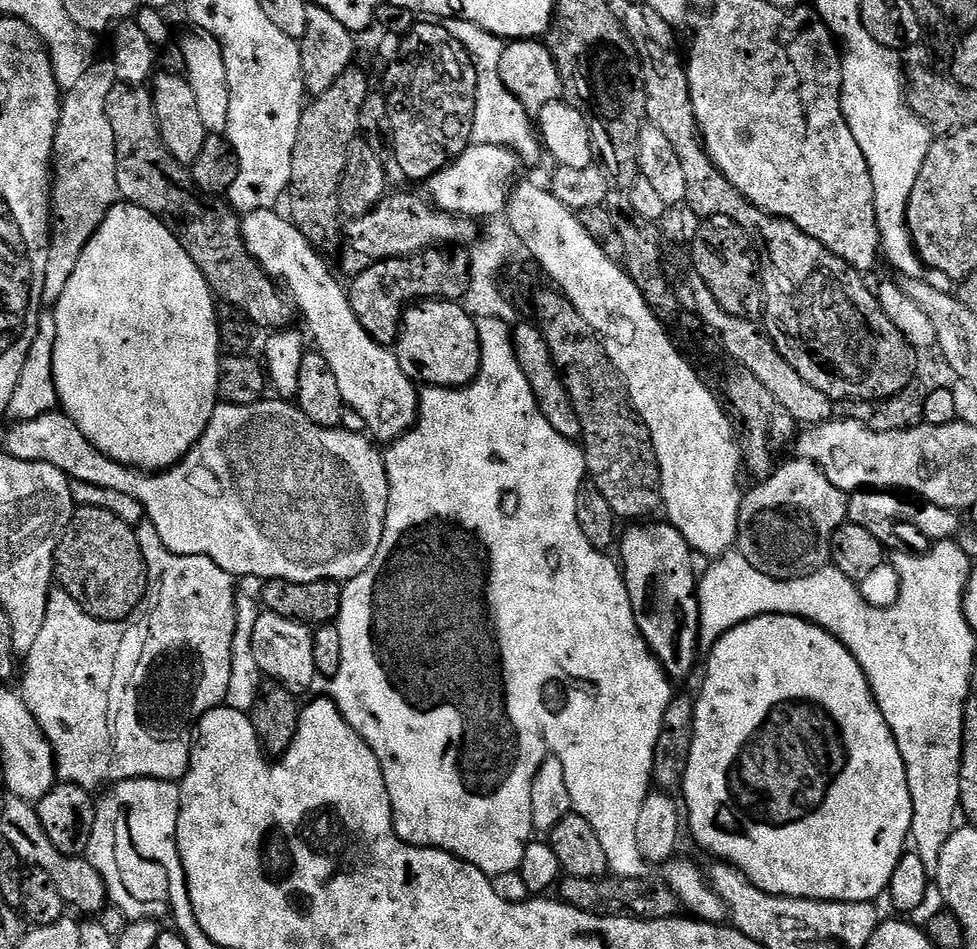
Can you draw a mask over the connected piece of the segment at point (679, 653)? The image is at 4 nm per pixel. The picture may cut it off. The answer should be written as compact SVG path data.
M667 522L650 527L642 524L631 525L625 535L621 535L620 565L624 574L624 584L630 594L631 608L635 624L651 649L652 655L660 663L663 673L674 680L684 680L692 672L696 660L696 648L699 649L699 597L698 580L692 574L692 551L682 534Z

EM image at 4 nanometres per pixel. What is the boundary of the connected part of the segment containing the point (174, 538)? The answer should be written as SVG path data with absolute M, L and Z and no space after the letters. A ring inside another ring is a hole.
M265 398L258 401L257 404L217 403L204 433L200 435L195 446L185 454L184 459L178 464L173 464L171 468L153 472L137 470L126 464L119 464L118 461L111 460L109 456L102 455L84 437L82 430L78 430L78 426L74 426L72 419L65 416L63 411L60 410L47 412L33 420L21 420L11 426L13 428L4 436L3 451L9 452L14 458L52 464L58 470L65 472L71 481L81 480L84 483L92 483L94 486L106 487L109 490L120 490L124 494L132 495L144 507L147 523L152 524L154 530L158 530L158 538L166 546L166 550L170 550L179 556L205 556L210 558L218 566L222 566L222 570L229 572L233 578L257 576L260 582L287 580L289 584L305 584L306 582L318 582L319 580L347 582L358 574L362 574L362 570L366 570L366 566L370 566L370 562L380 545L384 514L388 505L388 475L384 469L381 449L372 448L373 441L367 435L348 432L343 426L323 428L316 425L310 418L301 415L301 411L295 403L284 398Z

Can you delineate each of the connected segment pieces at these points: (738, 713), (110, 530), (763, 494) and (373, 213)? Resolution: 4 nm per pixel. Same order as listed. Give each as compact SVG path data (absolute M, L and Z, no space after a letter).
M774 615L774 616L756 616L756 617L754 617L754 618L753 618L753 619L752 619L752 620L747 620L747 621L746 621L746 622L742 622L742 623L741 623L741 624L739 624L739 625L738 625L738 626L734 626L734 627L733 627L733 628L732 628L732 629L730 629L730 630L729 630L729 632L728 632L728 633L726 633L726 635L724 635L724 636L720 636L720 637L719 637L719 638L718 638L718 642L717 642L717 643L716 643L716 644L714 644L714 645L711 645L711 648L710 648L710 651L709 651L709 652L712 652L712 653L710 653L710 654L709 654L709 656L708 656L708 665L706 665L706 666L705 666L705 668L704 668L704 685L702 685L702 686L701 686L701 688L700 688L700 696L699 696L699 695L697 695L697 696L696 696L696 697L695 697L695 702L696 702L696 709L695 709L695 710L694 710L694 718L693 718L693 719L692 719L692 730L691 730L691 733L690 733L690 739L689 739L689 741L688 741L688 754L687 754L687 757L686 757L686 763L685 763L685 765L684 765L684 778L683 778L683 781L682 781L682 793L683 793L683 792L684 792L684 804L685 804L685 805L684 805L684 804L683 804L683 807L684 807L684 808L685 808L685 809L686 809L686 828L687 828L687 831L688 831L688 828L689 828L689 830L690 830L690 831L692 831L692 836L693 836L693 838L694 838L694 839L696 839L696 840L697 840L697 842L698 842L698 843L700 843L700 844L701 844L701 846L702 846L702 847L704 847L704 848L705 848L705 850L706 850L706 851L708 851L708 852L709 852L709 854L710 854L710 855L712 855L712 858L715 858L715 859L716 859L716 860L717 860L717 861L720 861L720 862L723 862L723 863L726 863L726 864L730 864L730 865L732 865L732 867L734 867L734 868L737 868L737 870L739 870L739 872L741 872L741 874L743 874L743 875L744 875L744 877L745 877L745 878L747 878L747 879L748 879L748 881L749 881L749 882L750 882L750 883L752 883L752 885L754 885L754 887L755 887L755 888L757 888L757 889L758 889L758 890L762 890L762 891L763 891L763 892L765 892L765 893L766 893L766 894L774 894L774 895L775 895L775 896L793 896L793 897L794 897L794 898L802 898L802 899L803 899L803 900L837 900L837 901L838 901L838 902L872 902L872 901L875 901L875 900L876 900L876 899L877 899L877 898L876 898L876 897L875 897L875 896L880 896L880 895L882 895L882 897L883 897L883 896L884 896L884 895L885 895L885 893L887 893L887 891L888 891L888 884L889 884L889 883L890 883L890 882L891 882L891 875L892 875L892 874L894 874L894 870L895 870L895 867L896 867L896 866L898 866L898 864L899 864L899 862L900 862L900 860L901 860L901 859L902 859L902 858L903 858L903 856L904 856L904 854L905 854L905 853L906 853L906 847L904 847L904 843L905 843L905 844L906 844L906 845L907 845L907 844L908 844L908 843L909 843L909 840L910 840L910 833L911 833L911 830L912 830L912 799L911 799L911 798L910 798L910 786L909 786L909 785L908 785L908 779L907 779L907 778L906 778L906 766L905 766L905 765L904 765L904 763L903 763L903 762L902 762L902 754L901 754L901 753L900 753L900 751L899 751L899 750L898 750L898 746L897 746L897 745L896 745L896 743L895 743L895 742L894 742L894 738L893 738L893 737L892 737L892 731L891 731L891 730L890 730L890 726L889 726L889 725L888 725L888 723L887 723L887 722L886 722L886 718L885 718L885 717L884 717L884 715L883 715L883 714L882 714L882 710L881 710L881 709L880 709L880 708L879 708L879 706L878 706L878 705L876 705L876 700L875 700L875 699L874 699L874 698L873 698L873 696L872 696L872 688L871 688L871 687L870 687L870 685L868 685L868 679L867 679L867 678L866 678L866 674L865 674L865 673L864 673L864 671L863 671L863 670L862 670L862 669L861 669L861 668L860 668L860 667L859 667L859 666L858 666L858 662L857 662L857 661L856 661L856 660L855 660L855 658L853 658L853 656L852 656L852 655L851 655L851 654L850 654L850 650L846 650L846 646L842 646L842 642L838 642L838 638L834 638L834 637L833 637L833 636L832 636L832 635L830 635L830 633L829 633L829 632L827 632L827 631L826 631L826 630L822 630L822 629L821 629L821 628L820 628L820 627L818 627L818 625L816 625L816 624L811 624L811 623L810 623L810 621L809 621L809 620L803 620L803 619L802 619L802 618L798 618L798 617L797 617L797 616L777 616L777 615Z
M81 507L64 537L60 539L58 555L54 561L54 576L59 587L69 592L84 607L88 616L99 620L126 620L132 611L140 607L148 592L148 568L144 565L144 555L136 537L136 528L116 517L110 510Z
M812 460L782 463L772 476L743 493L735 547L762 574L775 580L796 580L825 563L832 535L848 520L848 496L826 478Z
M393 191L391 194L385 195L384 199L379 200L378 203L375 204L373 206L373 208L370 211L368 211L368 213L366 215L353 219L351 221L351 223L349 223L349 224L352 224L349 226L349 228L347 225L346 240L349 240L349 242L352 243L352 248L354 251L357 252L358 255L365 256L365 258L366 258L365 261L381 262L381 261L389 261L393 258L412 258L412 257L408 257L408 256L414 255L415 252L422 251L421 253L423 253L425 250L435 249L437 246L444 246L444 245L440 245L440 244L464 244L467 242L467 240L469 240L469 242L476 240L476 238L478 236L478 228L477 228L477 225L476 226L472 225L475 223L473 223L473 221L471 219L454 216L450 212L442 212L442 211L440 211L439 208L436 207L435 204L433 204L433 203L429 202L427 199L425 199L425 197L423 195L421 195L422 197L420 197L420 196L415 196L415 194L412 192L396 192L396 193L394 193L394 192L395 191Z

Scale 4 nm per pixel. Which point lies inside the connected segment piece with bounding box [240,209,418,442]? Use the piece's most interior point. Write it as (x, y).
(370, 379)

